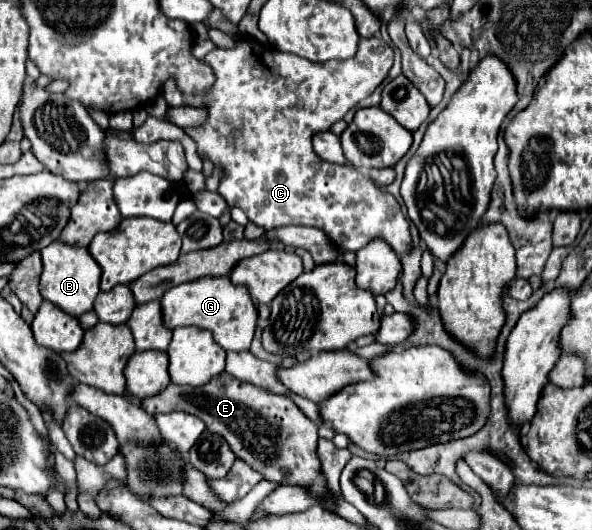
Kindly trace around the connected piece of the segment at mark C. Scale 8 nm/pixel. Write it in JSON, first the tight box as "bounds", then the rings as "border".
{"bounds":[183,36,409,256],"border":[[[239,36],[233,48],[215,48],[201,62],[211,66],[215,84],[205,94],[183,94],[183,104],[205,108],[207,120],[201,126],[183,130],[195,140],[199,158],[207,158],[223,170],[217,192],[227,200],[231,208],[241,208],[253,224],[265,230],[287,224],[319,228],[327,234],[333,246],[341,248],[341,252],[357,252],[373,238],[385,238],[397,256],[409,248],[409,224],[393,194],[379,190],[361,168],[319,160],[311,144],[311,138],[317,132],[325,132],[331,128],[331,124],[343,120],[343,116],[353,106],[371,96],[373,90],[387,78],[393,66],[393,48],[389,44],[377,36],[361,38],[359,50],[353,58],[319,64],[295,54],[279,52],[269,44],[259,44],[249,36]]]}

